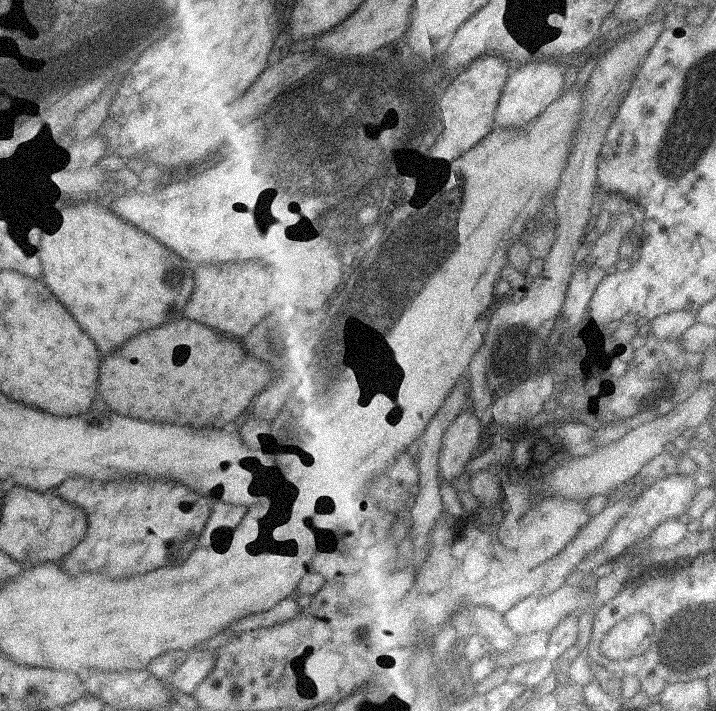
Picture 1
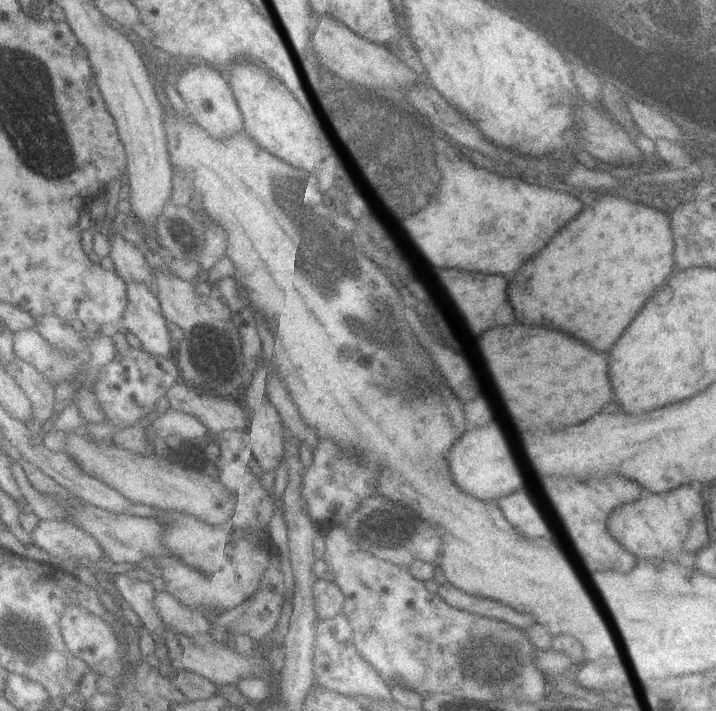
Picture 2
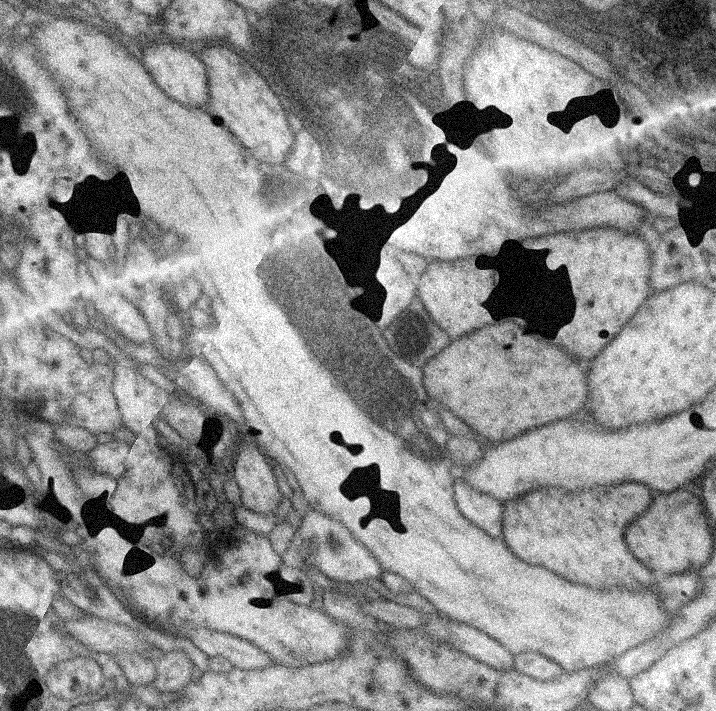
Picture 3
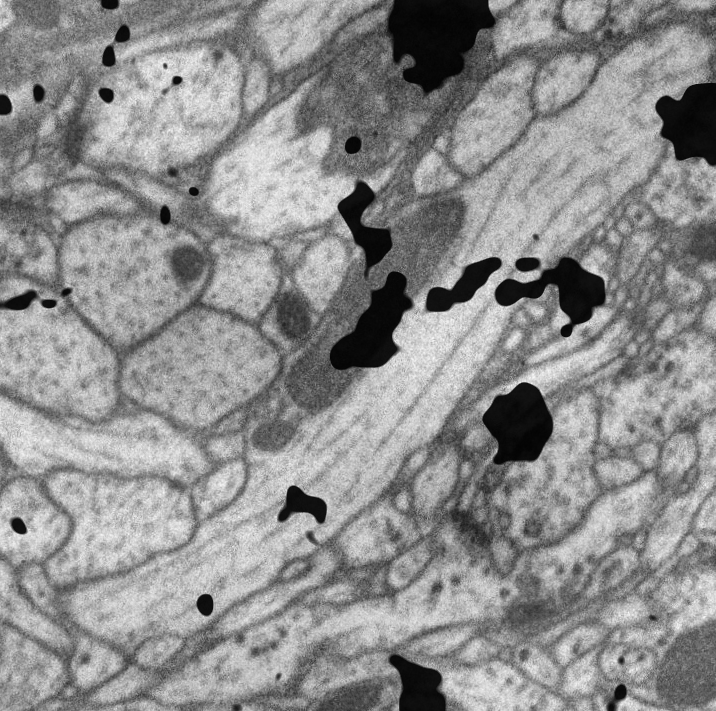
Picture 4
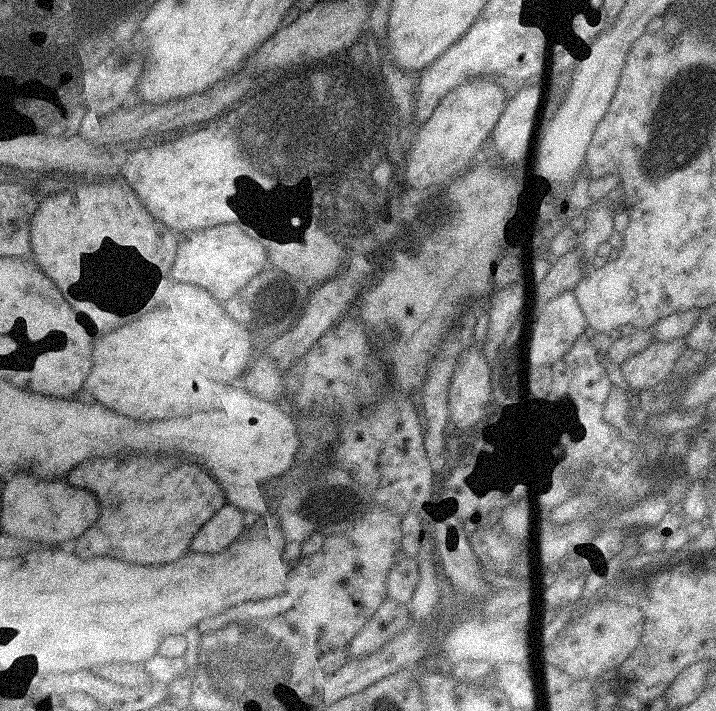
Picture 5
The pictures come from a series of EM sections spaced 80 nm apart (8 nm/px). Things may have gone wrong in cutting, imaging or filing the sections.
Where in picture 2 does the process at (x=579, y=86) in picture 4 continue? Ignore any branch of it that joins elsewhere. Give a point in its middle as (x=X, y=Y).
(x=205, y=90)

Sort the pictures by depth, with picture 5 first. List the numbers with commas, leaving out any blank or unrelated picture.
5, 2, 1, 3, 4

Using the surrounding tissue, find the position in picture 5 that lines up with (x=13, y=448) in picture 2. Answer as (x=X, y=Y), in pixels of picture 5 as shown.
(x=688, y=450)

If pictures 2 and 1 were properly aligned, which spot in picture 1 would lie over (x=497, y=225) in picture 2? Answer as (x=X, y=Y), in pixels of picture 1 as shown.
(x=199, y=218)

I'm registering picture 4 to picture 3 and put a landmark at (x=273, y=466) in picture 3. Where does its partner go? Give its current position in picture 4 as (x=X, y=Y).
(x=426, y=449)

